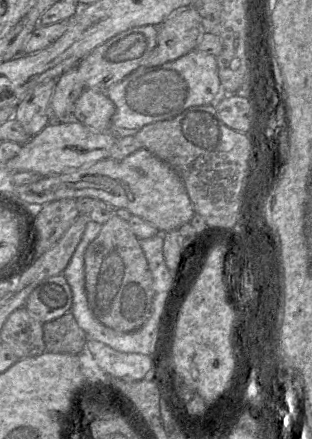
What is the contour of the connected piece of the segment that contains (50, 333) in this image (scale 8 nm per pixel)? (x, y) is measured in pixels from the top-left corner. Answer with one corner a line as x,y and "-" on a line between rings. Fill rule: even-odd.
69,311
43,323
43,340
47,352
79,355
85,348
87,335

